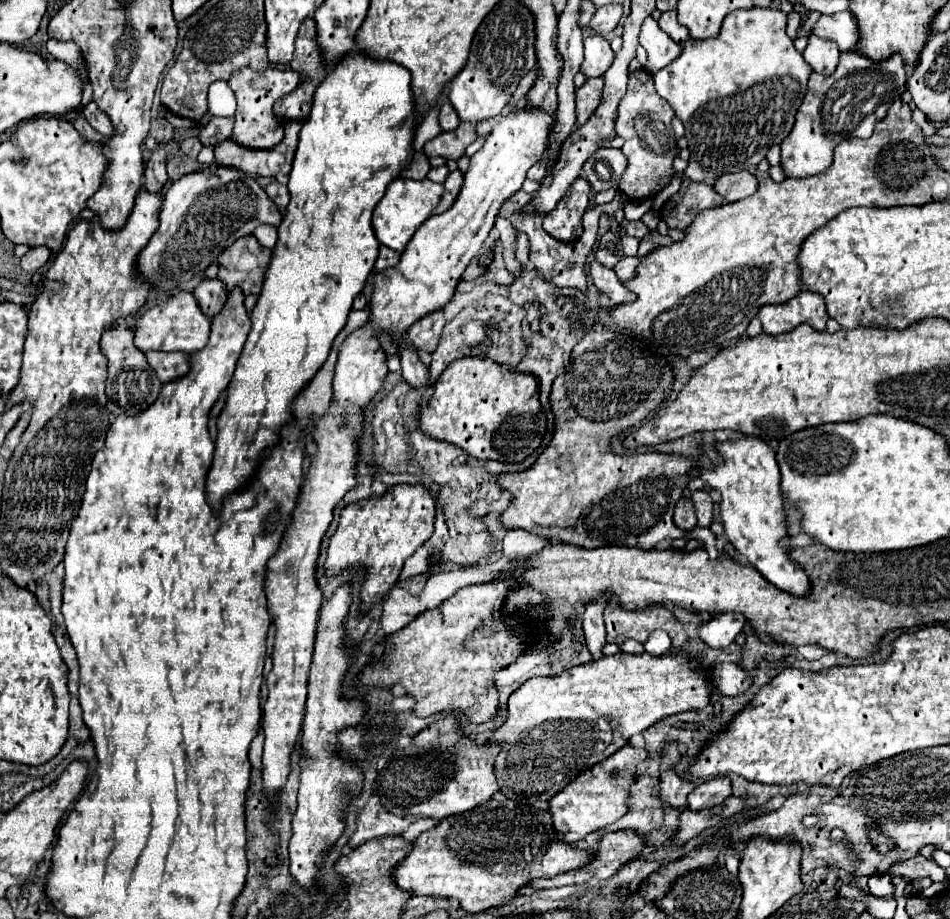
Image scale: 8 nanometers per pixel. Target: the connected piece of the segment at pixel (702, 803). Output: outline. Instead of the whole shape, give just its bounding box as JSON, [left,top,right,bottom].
[688,776,732,810]

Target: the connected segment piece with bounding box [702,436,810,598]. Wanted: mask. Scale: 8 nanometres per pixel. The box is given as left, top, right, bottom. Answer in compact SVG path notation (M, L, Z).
M744 436L718 442L718 452L722 454L724 464L716 466L714 472L702 472L702 478L708 486L720 492L720 516L726 538L770 584L796 598L804 598L810 594L810 580L802 566L790 560L790 548L780 544L790 534L786 526L784 498L780 492L780 468L776 464L774 450L758 438Z

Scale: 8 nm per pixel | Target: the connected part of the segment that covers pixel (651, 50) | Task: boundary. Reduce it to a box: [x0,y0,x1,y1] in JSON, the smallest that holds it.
[640,16,682,74]

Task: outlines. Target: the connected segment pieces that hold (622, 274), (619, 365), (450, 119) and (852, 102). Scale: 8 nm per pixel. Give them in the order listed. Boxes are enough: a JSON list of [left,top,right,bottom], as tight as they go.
[[614,256,640,282],[498,322,720,559],[438,100,460,132],[780,50,906,178]]

